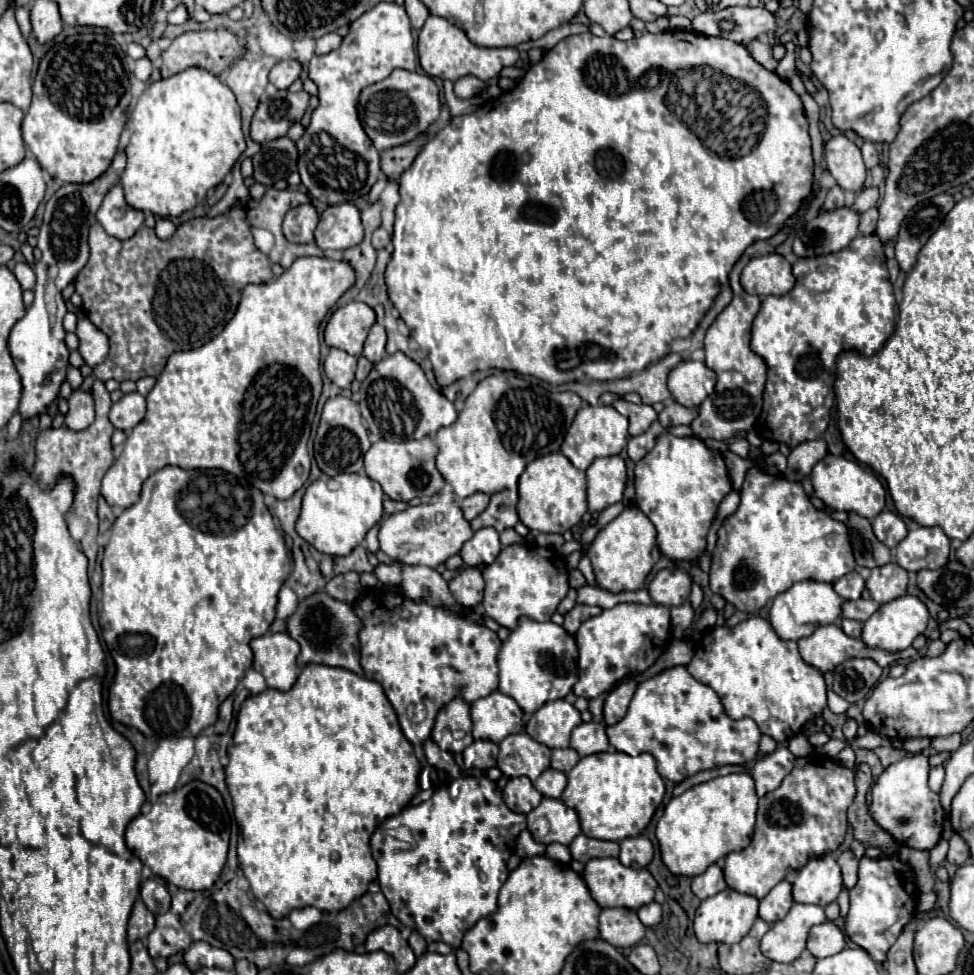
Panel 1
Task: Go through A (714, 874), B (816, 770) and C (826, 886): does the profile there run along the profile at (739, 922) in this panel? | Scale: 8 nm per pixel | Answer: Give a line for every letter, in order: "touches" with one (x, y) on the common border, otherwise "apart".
A: touches (714, 894)
B: touches (743, 893)
C: apart

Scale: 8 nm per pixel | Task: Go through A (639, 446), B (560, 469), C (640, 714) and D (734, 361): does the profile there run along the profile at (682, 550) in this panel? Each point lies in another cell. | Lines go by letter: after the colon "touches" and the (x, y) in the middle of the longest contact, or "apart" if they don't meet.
A: touches (652, 446)
B: apart
C: apart
D: touches (698, 437)

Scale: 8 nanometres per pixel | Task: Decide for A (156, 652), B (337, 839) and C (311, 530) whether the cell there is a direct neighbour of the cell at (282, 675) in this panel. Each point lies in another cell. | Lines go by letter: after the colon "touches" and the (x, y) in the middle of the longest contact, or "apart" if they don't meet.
A: touches (250, 646)
B: touches (290, 688)
C: apart

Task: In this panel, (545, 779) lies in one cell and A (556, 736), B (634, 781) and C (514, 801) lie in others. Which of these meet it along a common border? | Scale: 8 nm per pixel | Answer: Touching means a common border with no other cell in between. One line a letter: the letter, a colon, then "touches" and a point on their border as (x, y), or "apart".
A: apart
B: touches (565, 787)
C: touches (537, 789)

